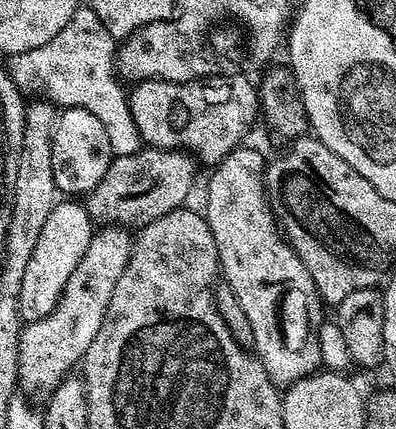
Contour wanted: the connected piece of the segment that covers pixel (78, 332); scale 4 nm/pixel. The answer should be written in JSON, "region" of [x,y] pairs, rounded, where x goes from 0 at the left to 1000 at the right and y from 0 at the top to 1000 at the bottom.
{"region":[[[258,527],[225,564],[220,590],[199,608],[189,636],[179,636],[179,655],[169,655],[141,720],[98,748],[61,755],[43,834],[43,881],[51,909],[63,909],[66,923],[91,911],[131,916],[182,867],[174,862],[212,839],[220,814],[230,814],[230,795],[240,795],[240,776],[250,776],[260,758],[280,683],[290,683],[290,655],[311,646],[311,627],[321,627],[338,573],[338,550],[318,531]]]}

